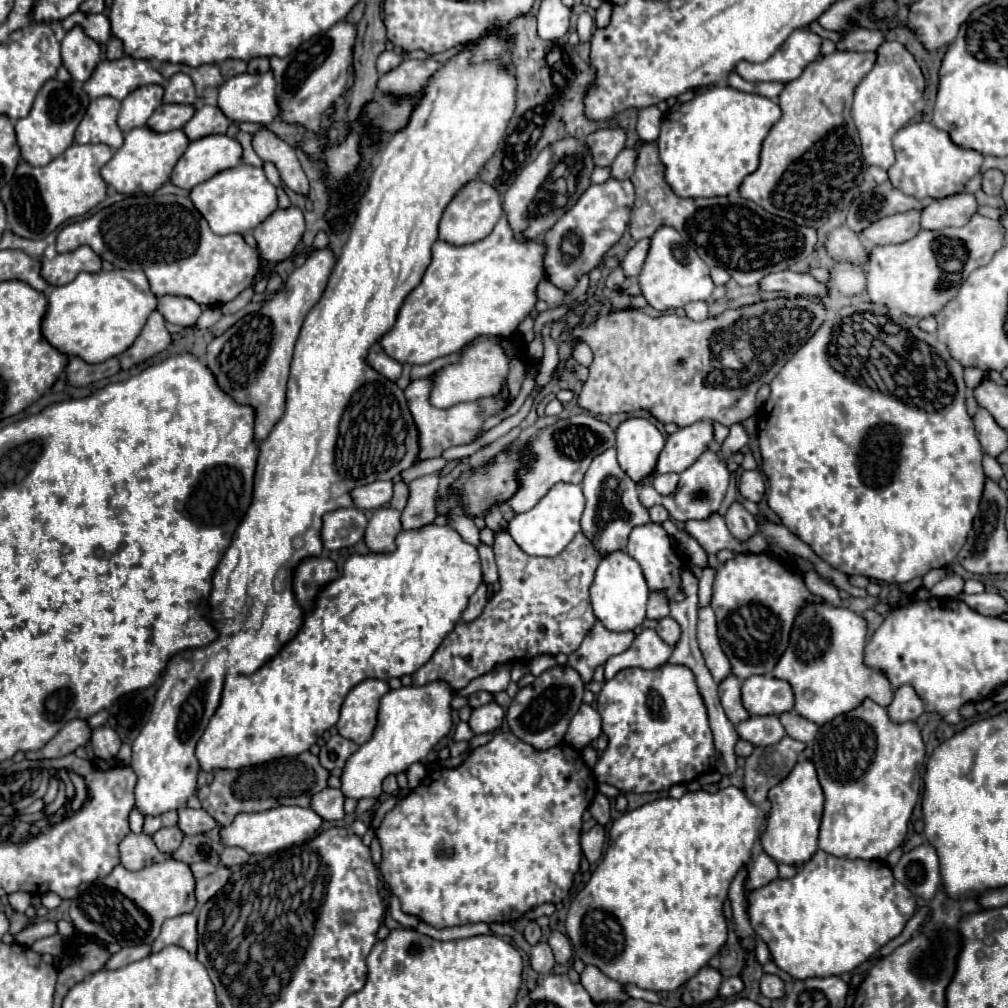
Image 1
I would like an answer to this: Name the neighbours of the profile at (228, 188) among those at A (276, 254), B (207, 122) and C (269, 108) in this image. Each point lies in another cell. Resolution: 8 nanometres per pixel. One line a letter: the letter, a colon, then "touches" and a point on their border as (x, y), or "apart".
A: touches (264, 219)
B: apart
C: apart

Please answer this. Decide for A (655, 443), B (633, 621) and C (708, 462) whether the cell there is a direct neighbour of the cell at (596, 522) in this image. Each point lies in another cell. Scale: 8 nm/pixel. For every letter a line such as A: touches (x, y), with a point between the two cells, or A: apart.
A: touches (622, 469)
B: touches (613, 552)
C: touches (639, 499)

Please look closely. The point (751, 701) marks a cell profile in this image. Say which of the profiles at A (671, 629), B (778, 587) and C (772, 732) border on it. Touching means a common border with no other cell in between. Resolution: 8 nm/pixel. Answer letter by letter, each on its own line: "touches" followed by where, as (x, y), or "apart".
A: apart
B: touches (756, 674)
C: touches (765, 715)

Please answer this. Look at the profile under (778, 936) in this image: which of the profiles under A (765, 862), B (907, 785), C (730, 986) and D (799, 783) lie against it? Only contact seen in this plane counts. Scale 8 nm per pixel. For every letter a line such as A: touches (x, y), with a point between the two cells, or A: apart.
A: touches (764, 885)
B: touches (847, 858)
C: apart
D: touches (810, 859)

